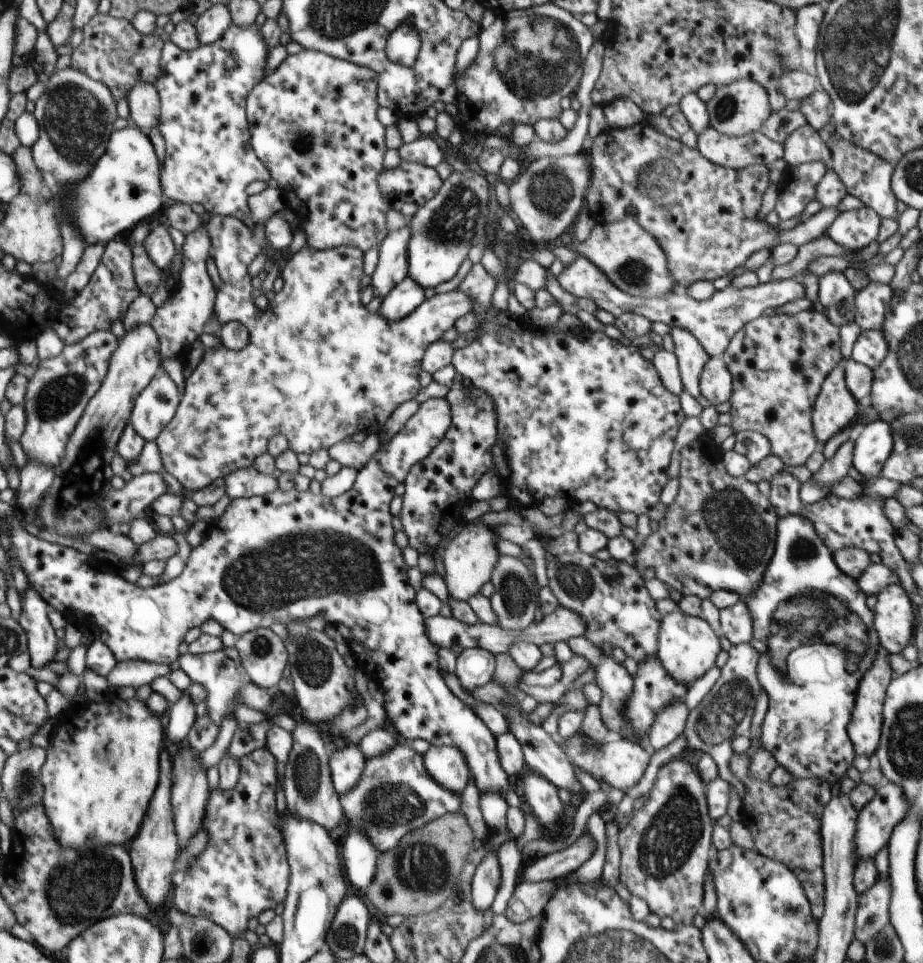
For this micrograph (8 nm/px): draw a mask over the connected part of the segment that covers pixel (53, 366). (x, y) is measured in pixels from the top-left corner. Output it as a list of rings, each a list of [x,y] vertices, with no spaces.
[[[111,330],[98,331],[76,344],[64,345],[60,355],[39,361],[36,374],[28,382],[25,402],[22,404],[27,422],[19,442],[28,459],[52,468],[60,464],[70,435],[88,401],[96,394],[109,372],[111,358],[119,342]]]

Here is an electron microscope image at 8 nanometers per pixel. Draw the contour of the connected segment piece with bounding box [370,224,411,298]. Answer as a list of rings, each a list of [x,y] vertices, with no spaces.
[[[407,224],[399,230],[389,232],[381,242],[379,261],[370,284],[374,297],[388,296],[397,284],[408,277],[407,244],[410,235]]]

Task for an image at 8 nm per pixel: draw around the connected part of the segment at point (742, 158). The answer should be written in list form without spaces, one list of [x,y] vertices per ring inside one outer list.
[[[711,126],[698,134],[697,150],[709,162],[732,169],[761,163],[771,166],[783,158],[783,144],[767,138],[760,131],[730,137]]]

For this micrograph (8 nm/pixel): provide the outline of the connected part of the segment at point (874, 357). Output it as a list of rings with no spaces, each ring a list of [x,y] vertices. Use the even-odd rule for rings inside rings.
[[[862,331],[854,343],[851,358],[874,370],[886,358],[888,349],[883,331]]]

